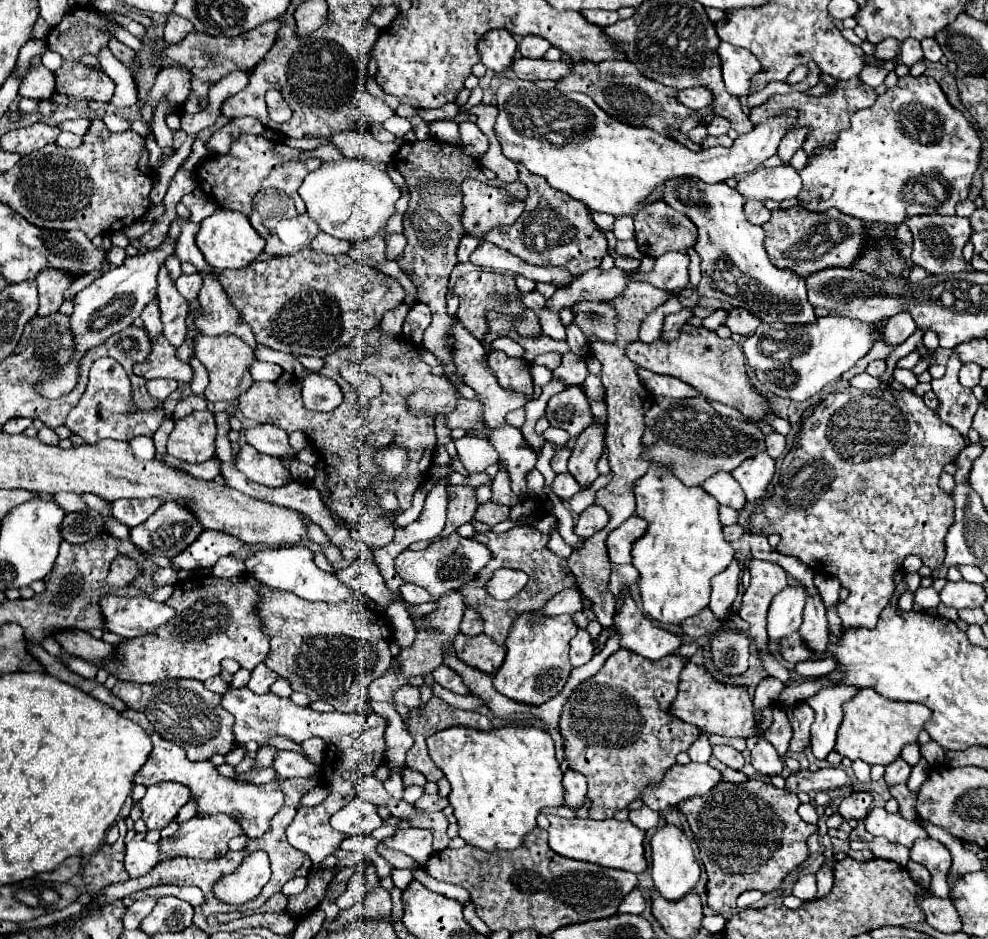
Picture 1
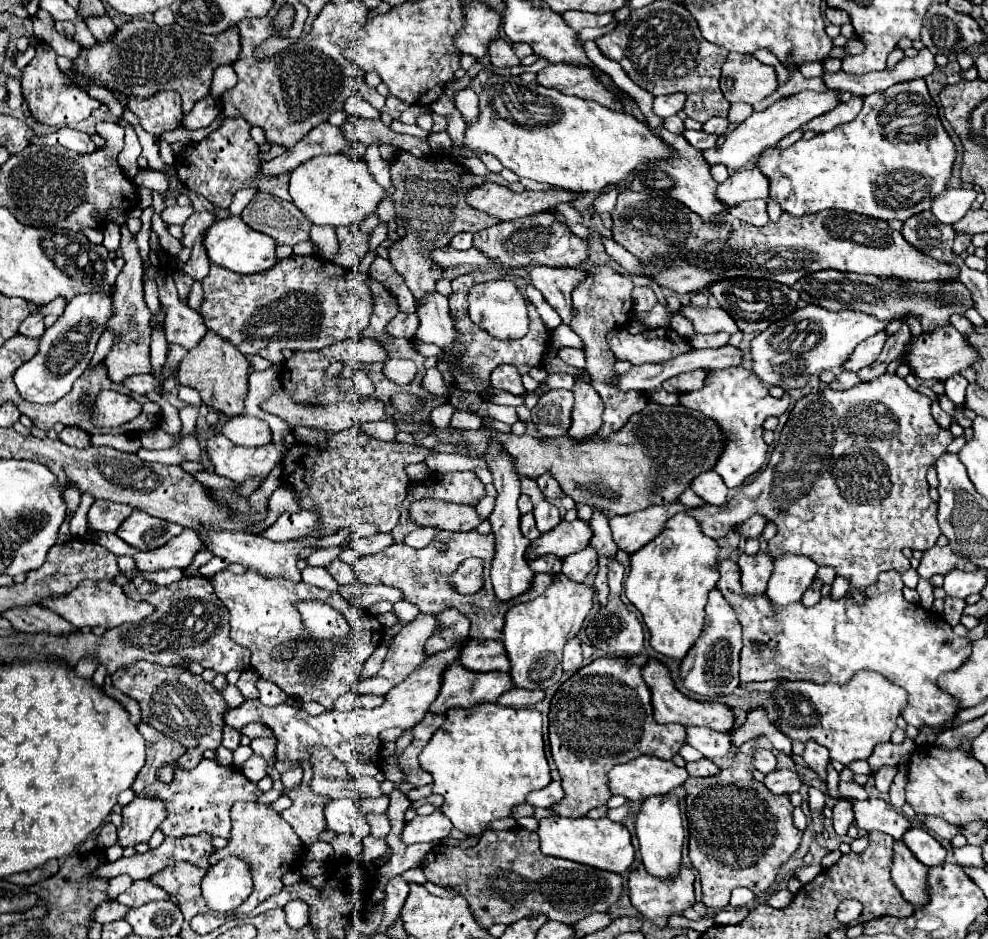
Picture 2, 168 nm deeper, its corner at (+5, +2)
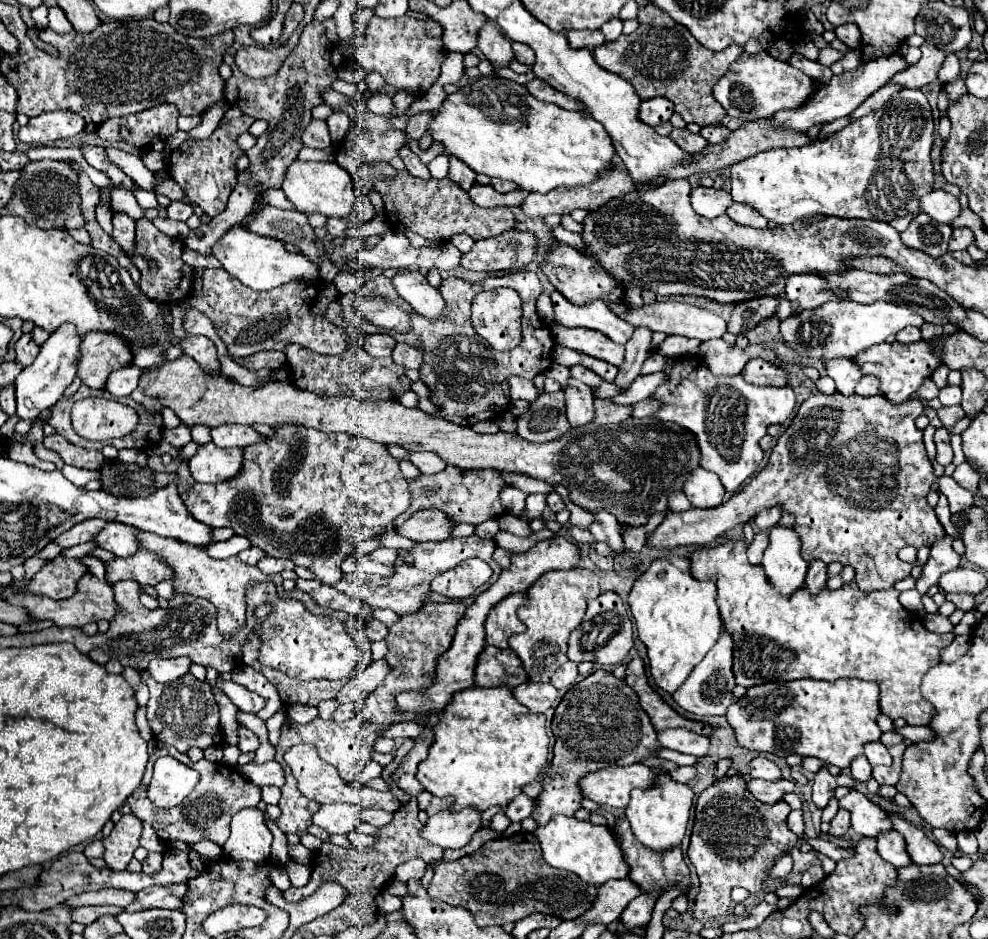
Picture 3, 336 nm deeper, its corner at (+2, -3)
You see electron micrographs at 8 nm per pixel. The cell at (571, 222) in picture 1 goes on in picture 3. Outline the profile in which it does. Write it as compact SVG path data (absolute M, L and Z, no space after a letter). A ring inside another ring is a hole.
M509 230L495 238L477 240L471 252L461 256L461 266L475 272L523 270L539 254L539 240L533 232Z

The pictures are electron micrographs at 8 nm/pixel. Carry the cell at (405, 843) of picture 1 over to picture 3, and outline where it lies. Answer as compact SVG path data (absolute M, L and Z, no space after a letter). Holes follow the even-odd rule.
M475 808L453 814L451 810L437 812L427 820L421 836L441 848L463 848L481 828L481 812Z

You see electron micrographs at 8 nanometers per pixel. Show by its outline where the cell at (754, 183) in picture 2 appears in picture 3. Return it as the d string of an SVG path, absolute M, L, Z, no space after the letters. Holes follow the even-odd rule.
M699 186L691 192L691 204L695 206L695 212L703 218L717 218L727 212L727 206L733 204L733 198L729 190Z

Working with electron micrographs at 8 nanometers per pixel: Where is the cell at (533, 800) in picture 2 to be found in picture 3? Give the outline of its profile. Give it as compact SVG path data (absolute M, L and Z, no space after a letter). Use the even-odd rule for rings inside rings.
M519 794L509 806L507 806L507 816L511 818L511 822L521 822L523 818L529 818L535 810L535 798L527 796L527 794Z

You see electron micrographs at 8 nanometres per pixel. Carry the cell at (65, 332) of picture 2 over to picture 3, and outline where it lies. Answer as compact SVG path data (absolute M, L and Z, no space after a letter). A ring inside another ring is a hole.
M59 326L59 330L55 330L55 334L49 334L49 338L41 344L35 362L15 378L17 416L20 419L37 420L43 410L51 408L57 400L61 400L63 392L71 386L73 378L77 376L81 340L83 336L75 330L75 326Z

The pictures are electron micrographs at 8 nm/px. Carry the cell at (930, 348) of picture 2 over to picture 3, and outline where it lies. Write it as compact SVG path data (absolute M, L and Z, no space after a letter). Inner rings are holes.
M925 340L909 342L909 344L901 344L901 342L875 344L865 352L861 352L859 356L855 356L855 360L861 366L863 374L871 374L881 380L879 392L885 394L895 404L911 398L917 392L917 388L921 388L923 382L929 380L939 366L943 366L941 354L935 350L933 342L925 342Z

